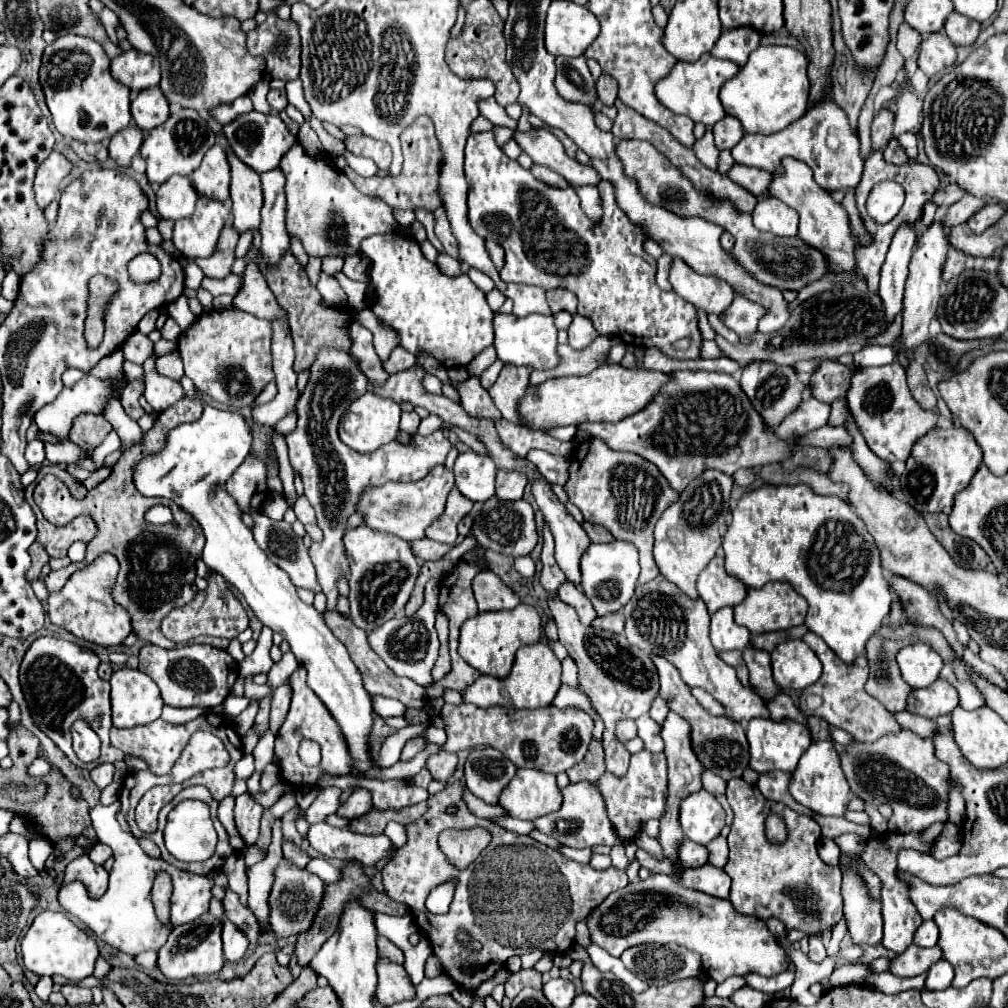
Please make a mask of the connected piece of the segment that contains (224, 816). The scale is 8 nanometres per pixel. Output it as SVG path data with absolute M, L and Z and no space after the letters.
M231 796L223 798L223 800L219 802L219 808L217 808L217 818L219 818L219 822L223 822L223 826L227 828L229 842L233 844L233 848L239 850L239 834L237 834L235 822L233 822L233 806L235 806L235 800L233 800Z

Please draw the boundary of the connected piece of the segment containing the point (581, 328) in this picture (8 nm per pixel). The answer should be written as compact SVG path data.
M579 314L573 316L573 322L569 326L569 346L575 350L583 350L587 348L595 338L597 338L597 330L593 330L593 324L589 322L589 318L583 318Z

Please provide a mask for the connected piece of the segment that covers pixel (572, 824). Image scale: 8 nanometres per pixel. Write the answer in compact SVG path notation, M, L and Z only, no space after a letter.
M577 782L577 784L569 784L561 790L563 794L563 806L547 816L535 818L533 826L535 830L559 840L563 846L571 846L571 848L593 848L597 844L605 844L605 846L617 846L621 844L621 838L617 838L609 818L607 818L607 810L605 810L605 802L601 798L601 792L591 786L589 782Z

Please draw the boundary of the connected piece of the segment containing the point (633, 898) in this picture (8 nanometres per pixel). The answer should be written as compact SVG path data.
M651 874L643 882L633 882L613 892L589 916L589 932L593 944L617 958L627 948L637 944L675 942L685 946L701 954L703 970L719 984L729 976L745 976L751 972L775 976L787 970L785 950L781 948L779 940L769 934L763 922L737 914L729 900L683 888L667 874Z

